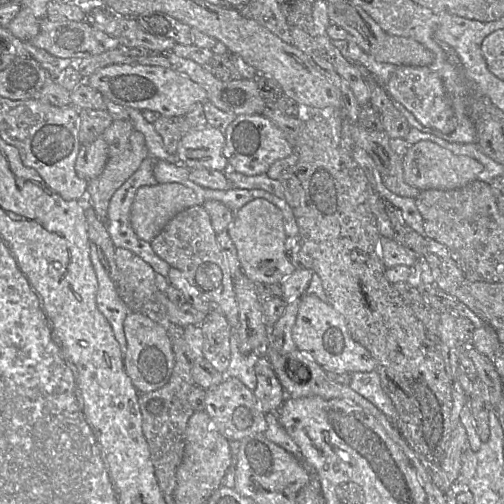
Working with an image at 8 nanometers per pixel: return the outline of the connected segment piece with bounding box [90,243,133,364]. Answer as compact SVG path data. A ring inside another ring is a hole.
M91 243L90 259L98 281L96 296L97 307L112 327L115 338L124 356L125 364L127 342L124 322L126 317L133 310L128 301L124 301L119 295L115 283L112 281L98 257L97 248L94 243Z

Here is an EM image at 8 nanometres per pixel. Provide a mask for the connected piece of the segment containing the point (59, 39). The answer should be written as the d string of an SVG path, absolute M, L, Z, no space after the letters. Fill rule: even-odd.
M47 17L40 23L39 33L30 41L35 47L59 58L80 60L120 47L119 41L85 21L51 21Z

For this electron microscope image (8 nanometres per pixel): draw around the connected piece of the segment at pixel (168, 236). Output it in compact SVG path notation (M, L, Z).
M195 205L176 214L150 244L158 257L170 267L180 270L187 281L195 286L212 306L222 312L235 331L239 324L239 307L234 278L217 243L217 235L204 206Z

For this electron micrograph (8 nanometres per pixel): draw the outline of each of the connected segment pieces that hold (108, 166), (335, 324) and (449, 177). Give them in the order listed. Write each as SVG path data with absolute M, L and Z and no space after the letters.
M135 130L129 149L109 157L101 174L88 182L86 200L105 224L113 195L148 157L144 135Z
M304 294L300 298L292 336L296 347L324 370L350 374L375 370L374 359L366 348L353 340L343 316L328 301L321 300L316 295Z
M420 141L410 146L402 157L404 181L420 191L437 189L450 191L460 189L477 179L482 172L483 165L477 160L455 155L433 142Z

